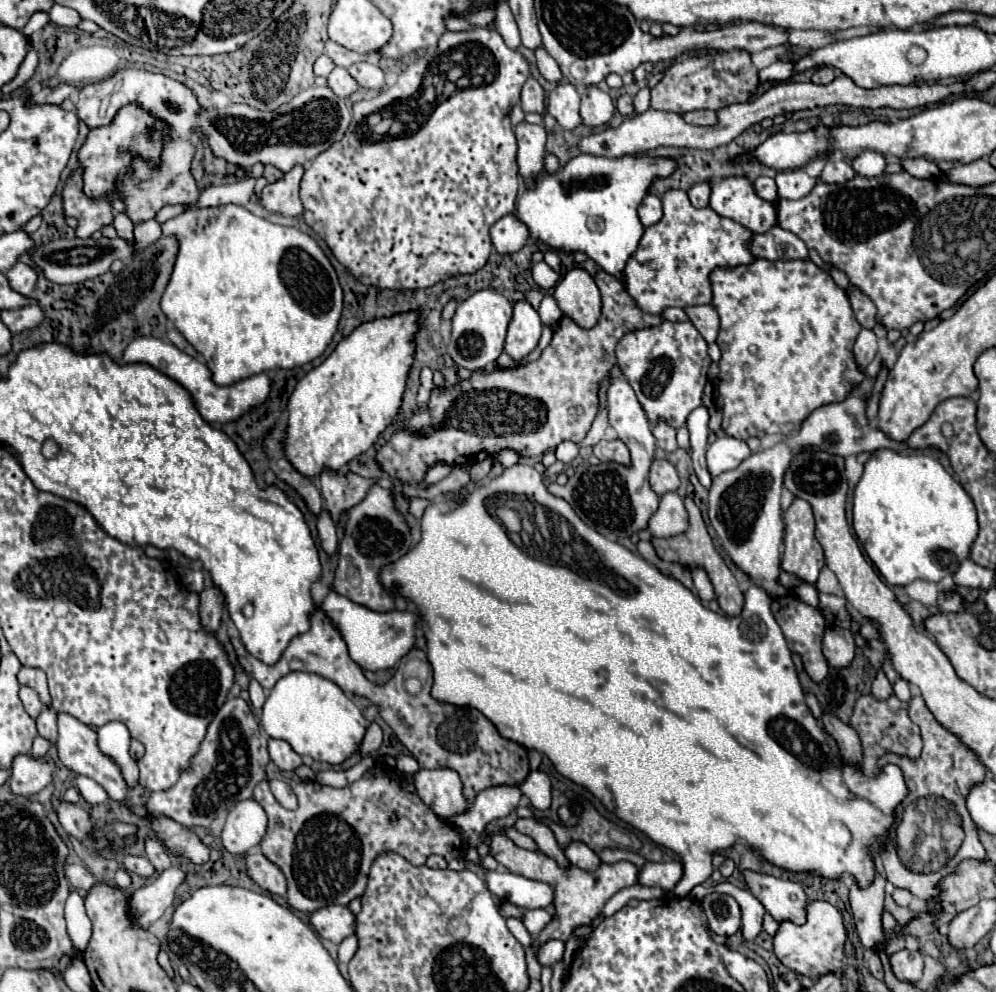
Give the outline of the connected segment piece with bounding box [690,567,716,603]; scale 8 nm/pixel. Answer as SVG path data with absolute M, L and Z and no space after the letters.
M692 567L692 569L690 569L690 573L692 573L694 585L696 585L698 597L700 597L704 603L710 603L710 601L712 601L716 595L714 595L712 581L708 579L708 573L706 573L702 567Z

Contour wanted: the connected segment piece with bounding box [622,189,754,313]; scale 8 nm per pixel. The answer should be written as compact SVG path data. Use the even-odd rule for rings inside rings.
M670 189L662 197L664 217L644 229L636 253L628 259L622 275L624 287L634 303L648 313L662 313L668 307L694 307L712 301L708 275L714 267L736 267L754 261L750 253L752 231L720 217L710 207L698 209L690 203L686 191Z

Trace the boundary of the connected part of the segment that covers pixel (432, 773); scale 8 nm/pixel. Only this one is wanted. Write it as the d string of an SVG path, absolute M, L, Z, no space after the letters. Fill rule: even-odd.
M420 769L414 775L418 797L440 817L448 819L466 809L462 781L452 769Z

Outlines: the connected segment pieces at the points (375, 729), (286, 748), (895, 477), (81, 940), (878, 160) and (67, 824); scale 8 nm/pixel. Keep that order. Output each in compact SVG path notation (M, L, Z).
M370 723L366 735L364 735L362 743L360 743L360 751L362 751L364 755L368 755L368 753L378 751L380 745L382 745L382 729L380 729L378 723Z
M268 739L268 751L272 763L280 767L280 771L294 771L296 767L302 765L300 755L296 755L292 747L282 739Z
M886 449L886 451L876 451L874 457L864 465L864 475L858 481L856 489L854 489L854 531L856 537L860 539L862 547L866 549L868 557L872 559L872 563L876 565L876 569L880 571L880 575L886 579L886 583L890 585L910 585L916 579L924 579L924 581L934 581L940 583L944 577L954 575L956 569L960 567L960 563L968 557L970 553L970 545L978 535L978 519L976 519L976 507L970 499L970 495L964 491L964 487L942 467L942 463L930 455L900 455L898 451Z
M72 891L66 901L66 923L74 949L84 951L90 941L90 919L84 911L84 899L76 891Z
M862 151L856 159L852 159L852 167L858 175L876 177L884 173L886 161L884 161L884 155L880 155L878 151Z
M60 801L56 813L58 813L58 819L60 819L66 833L88 843L88 835L92 833L92 819L82 807L78 807L74 803Z

